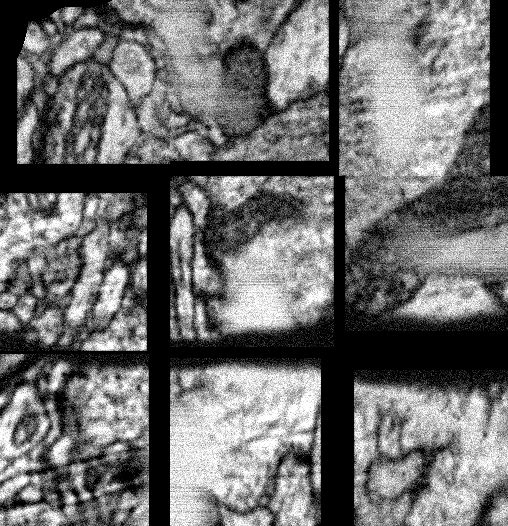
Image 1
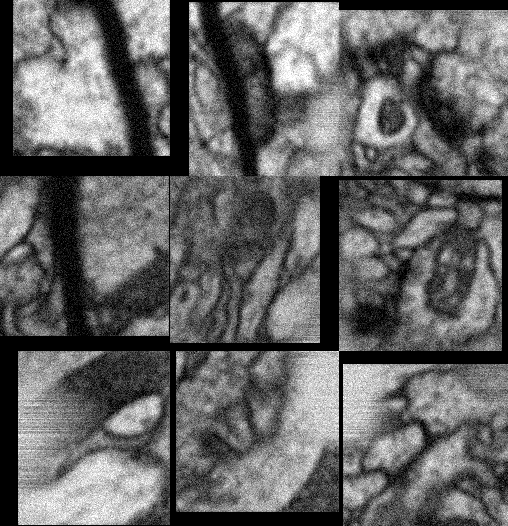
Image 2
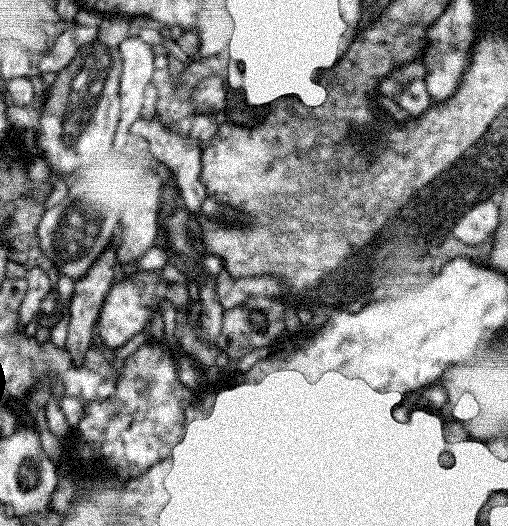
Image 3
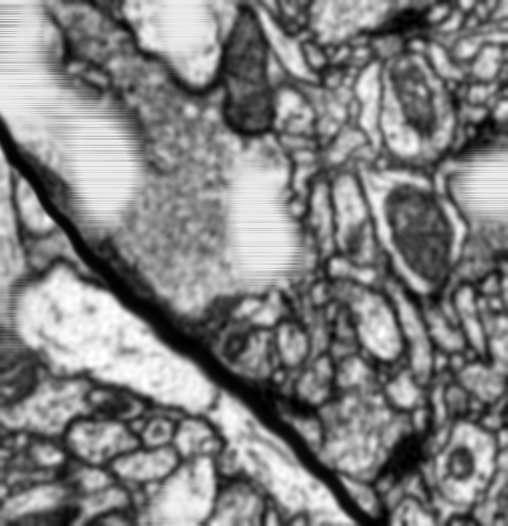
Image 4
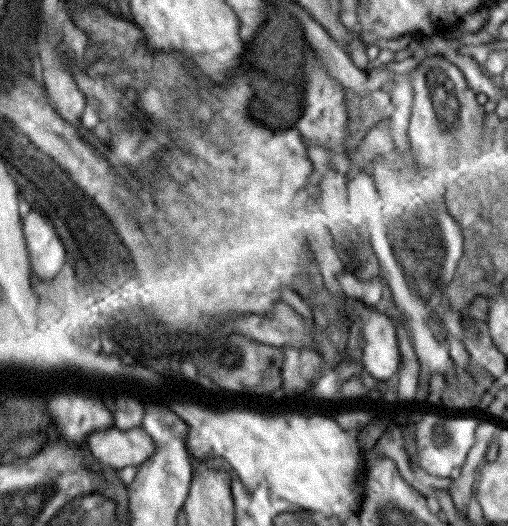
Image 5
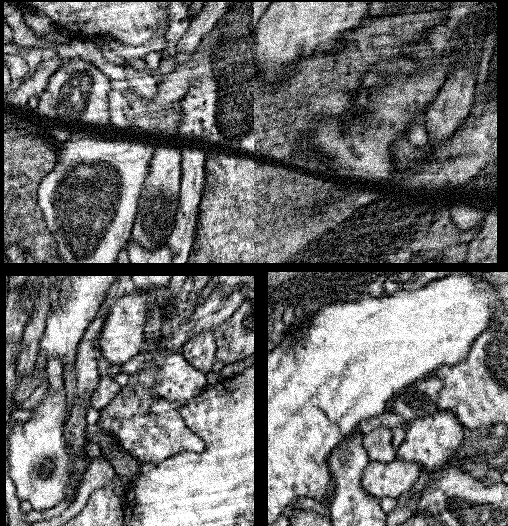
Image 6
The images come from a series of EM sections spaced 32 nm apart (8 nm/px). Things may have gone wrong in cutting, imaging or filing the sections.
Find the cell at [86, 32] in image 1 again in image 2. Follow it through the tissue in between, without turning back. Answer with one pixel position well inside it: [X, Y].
[432, 220]

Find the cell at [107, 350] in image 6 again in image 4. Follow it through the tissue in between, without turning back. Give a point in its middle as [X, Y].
[371, 316]

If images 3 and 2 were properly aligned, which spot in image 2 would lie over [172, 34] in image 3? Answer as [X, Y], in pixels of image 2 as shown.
[195, 37]

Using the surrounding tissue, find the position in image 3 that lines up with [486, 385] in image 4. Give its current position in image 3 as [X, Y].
[10, 372]

